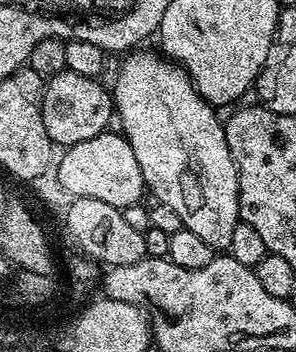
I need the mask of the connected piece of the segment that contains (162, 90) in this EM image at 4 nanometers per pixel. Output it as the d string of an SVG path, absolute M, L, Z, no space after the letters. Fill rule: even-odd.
M146 47L139 48L137 51L130 51L121 58L122 66L118 69L118 78L112 84L112 96L114 99L114 111L116 114L117 124L120 126L120 132L126 138L127 143L132 147L132 151L136 155L136 163L140 163L140 171L144 175L144 183L147 190L152 194L154 192L154 201L159 205L167 205L172 207L172 211L176 211L176 215L180 215L182 220L182 228L188 231L196 231L196 235L200 235L200 239L204 239L204 243L208 243L215 251L229 250L232 243L232 231L236 231L239 223L238 215L238 172L236 171L236 163L232 159L232 151L228 151L228 139L226 138L226 126L223 118L217 117L215 106L209 105L207 101L198 93L197 87L190 81L190 77L186 74L186 70L175 65L173 61L167 59L161 52L149 53Z

